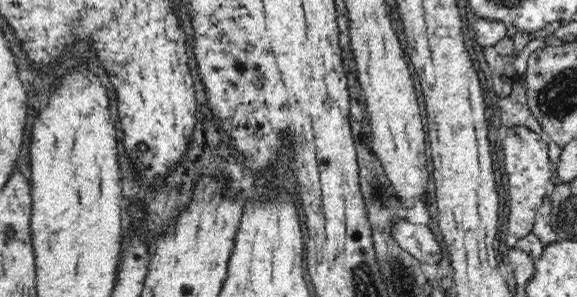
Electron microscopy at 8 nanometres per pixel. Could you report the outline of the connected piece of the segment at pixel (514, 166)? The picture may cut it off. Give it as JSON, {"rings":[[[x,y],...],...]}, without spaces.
{"rings":[[[524,125],[506,126],[506,130],[507,136],[501,140],[503,164],[509,188],[509,216],[507,216],[505,243],[508,247],[514,248],[523,237],[535,234],[545,248],[559,240],[550,224],[549,194],[554,186],[551,178],[556,176],[556,165],[549,162],[548,140],[543,134],[537,134]]]}

